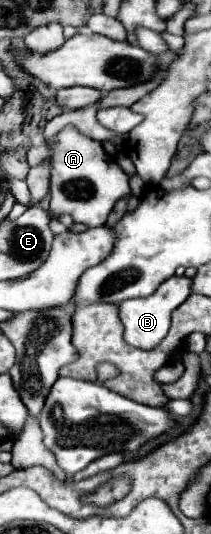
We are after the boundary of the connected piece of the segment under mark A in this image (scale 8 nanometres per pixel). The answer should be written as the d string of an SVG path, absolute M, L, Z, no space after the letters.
M72 126L64 128L52 146L46 146L42 142L34 148L29 148L26 158L30 167L39 165L44 158L52 160L52 176L50 176L52 218L66 212L74 218L74 222L82 222L88 228L104 226L114 204L122 196L130 194L128 174L116 164L112 156L104 152L100 142L82 136Z

